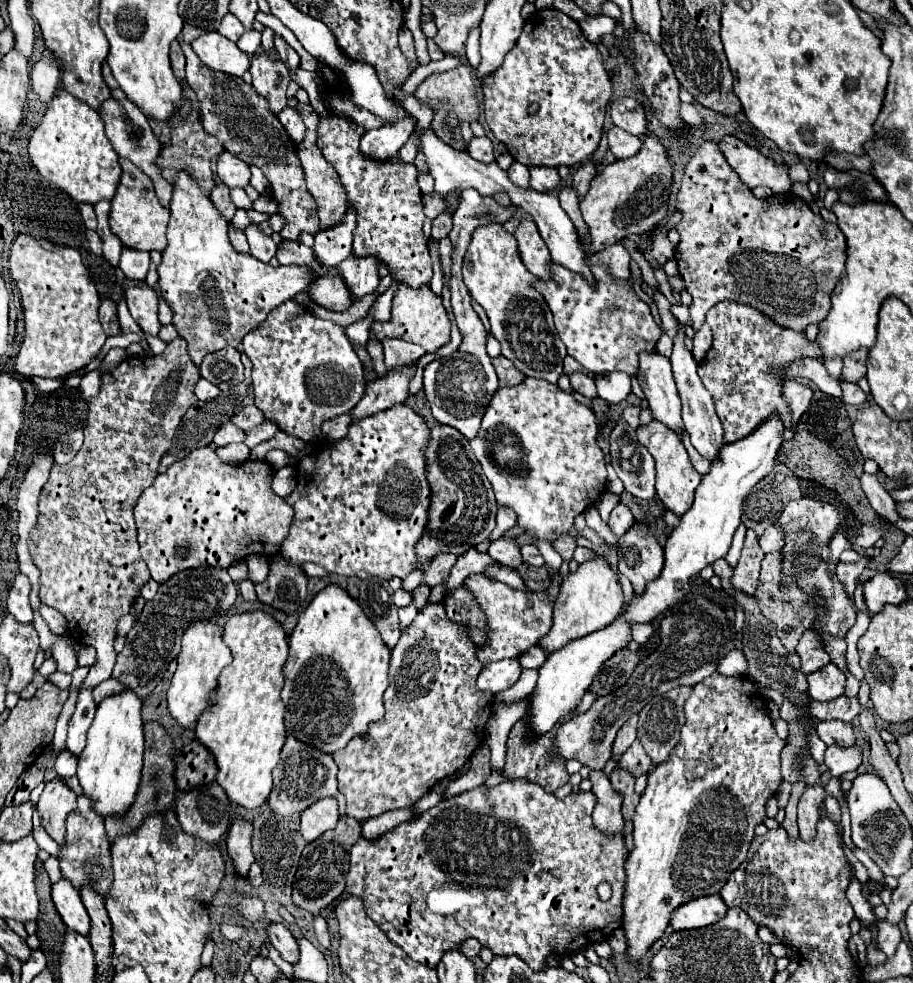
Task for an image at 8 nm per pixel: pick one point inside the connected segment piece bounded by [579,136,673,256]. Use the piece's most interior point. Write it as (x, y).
(627, 197)

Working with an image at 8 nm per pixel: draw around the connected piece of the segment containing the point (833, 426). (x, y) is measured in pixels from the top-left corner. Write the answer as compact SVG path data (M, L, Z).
M817 392L811 400L811 406L799 418L797 424L799 426L795 428L793 438L781 444L777 462L783 462L797 478L819 482L825 488L837 492L841 500L853 510L859 522L873 520L875 510L869 506L859 486L859 476L863 474L863 456L861 452L857 452L857 446L853 444L851 420L847 418L845 404L839 398Z

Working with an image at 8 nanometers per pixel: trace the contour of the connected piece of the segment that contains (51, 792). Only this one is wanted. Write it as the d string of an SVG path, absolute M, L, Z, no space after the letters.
M51 780L47 782L39 802L37 802L37 812L41 816L41 824L45 832L59 844L63 846L65 842L65 820L77 808L77 796L61 782L61 780Z

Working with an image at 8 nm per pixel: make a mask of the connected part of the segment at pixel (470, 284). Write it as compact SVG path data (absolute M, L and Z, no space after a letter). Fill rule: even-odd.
M501 224L475 228L467 254L463 256L463 282L469 294L485 308L491 324L491 336L499 340L503 356L509 358L525 376L557 384L563 374L563 358L567 352L553 326L549 306L531 286L533 280L537 278L523 268L521 258L517 256L517 242L513 240L513 234L505 232Z

